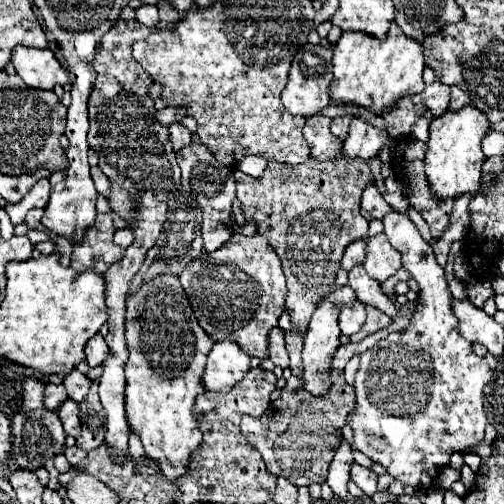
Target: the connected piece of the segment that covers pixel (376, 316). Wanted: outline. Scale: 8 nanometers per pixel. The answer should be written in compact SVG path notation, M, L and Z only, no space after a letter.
M365 306L365 308L367 308L367 320L363 324L363 330L359 330L357 334L353 334L351 342L359 342L365 336L369 336L369 334L373 334L377 330L383 330L383 328L387 328L391 324L391 318L387 314L383 314L381 310L377 310L375 306Z

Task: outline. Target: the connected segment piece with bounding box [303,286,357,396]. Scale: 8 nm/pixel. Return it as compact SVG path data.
M341 286L339 290L327 294L323 298L323 302L319 302L319 306L313 312L311 324L309 324L309 332L305 334L305 344L303 344L303 382L305 382L305 390L309 390L315 396L325 394L325 390L329 388L329 360L335 354L335 350L339 348L339 336L341 330L337 326L337 318L343 306L351 306L353 302L357 302L357 296L353 292L351 286Z

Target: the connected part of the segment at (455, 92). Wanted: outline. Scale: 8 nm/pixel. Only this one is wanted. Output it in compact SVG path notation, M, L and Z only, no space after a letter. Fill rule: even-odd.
M451 86L451 104L449 104L449 110L451 110L451 112L461 110L461 108L467 106L467 104L471 104L467 92L463 92L463 90L457 88L457 86Z

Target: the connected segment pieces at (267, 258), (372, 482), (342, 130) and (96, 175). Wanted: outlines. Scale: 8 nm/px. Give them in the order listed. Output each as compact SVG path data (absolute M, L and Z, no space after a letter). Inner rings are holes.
M233 234L231 242L227 246L221 246L215 250L215 254L203 254L181 272L181 284L189 296L189 302L193 306L193 312L203 326L203 330L213 340L235 340L243 350L247 350L251 356L267 358L267 332L277 326L277 318L283 312L287 288L285 288L285 274L281 268L281 262L275 254L275 250L269 246L267 238L261 234L249 238L243 234Z
M353 464L351 468L351 480L367 494L373 496L377 492L377 474L371 468L363 468L359 464Z
M349 114L339 116L339 118L333 118L333 120L331 120L331 132L333 132L335 136L339 136L341 140L345 140L347 134L349 134L349 122L351 122L351 116L349 116Z
M93 166L93 168L91 168L91 176L93 176L93 182L95 182L95 188L97 188L103 196L109 198L109 180L107 180L107 176L101 172L99 166Z

